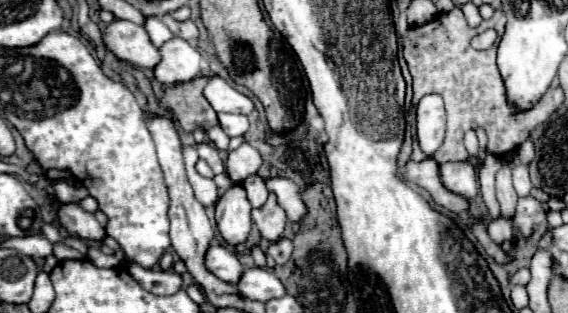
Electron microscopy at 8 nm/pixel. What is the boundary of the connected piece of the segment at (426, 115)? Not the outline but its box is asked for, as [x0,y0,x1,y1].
[416,95,446,153]

